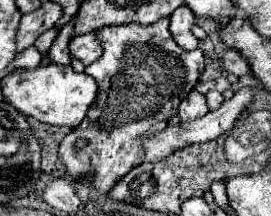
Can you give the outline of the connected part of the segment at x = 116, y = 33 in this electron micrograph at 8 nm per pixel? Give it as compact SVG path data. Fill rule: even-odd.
M170 17L152 25L106 25L96 31L96 37L102 45L102 57L84 73L96 79L98 95L84 121L64 135L58 157L74 181L108 195L128 171L142 163L144 141L166 129L180 101L194 89L204 71L204 53L202 49L180 49L170 33ZM78 137L86 137L88 145L74 151Z

